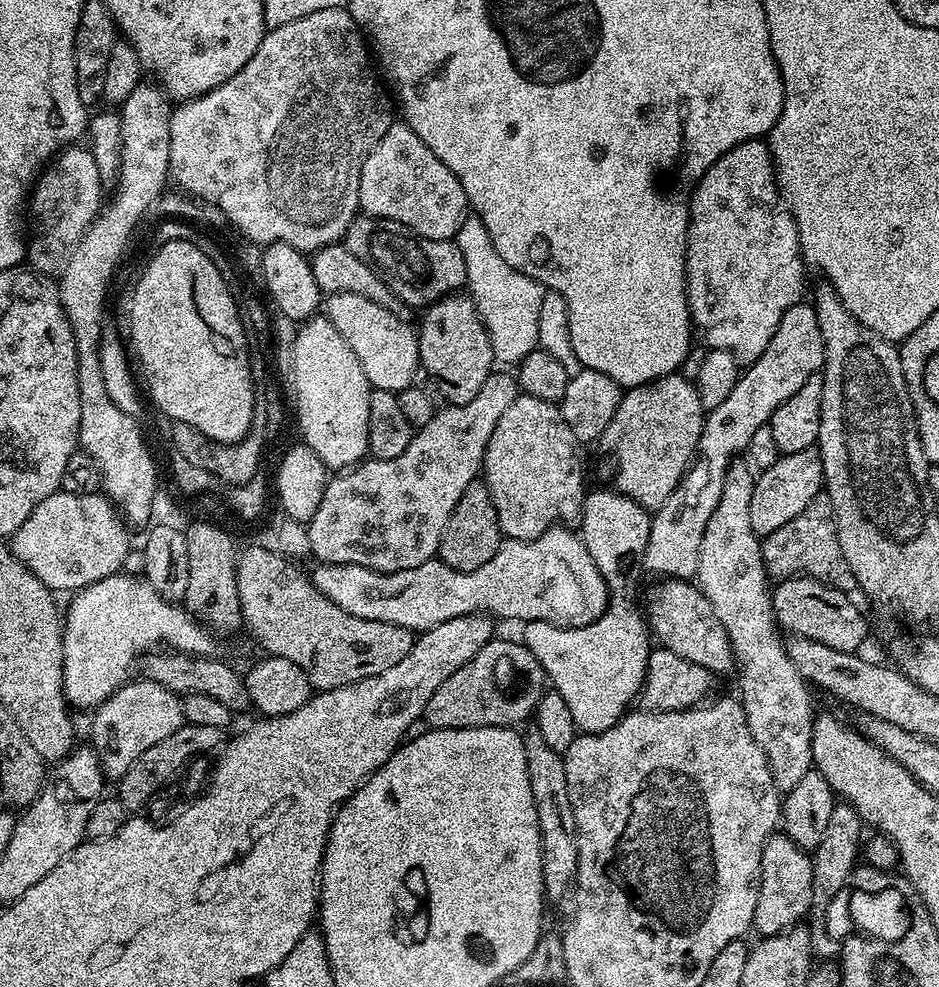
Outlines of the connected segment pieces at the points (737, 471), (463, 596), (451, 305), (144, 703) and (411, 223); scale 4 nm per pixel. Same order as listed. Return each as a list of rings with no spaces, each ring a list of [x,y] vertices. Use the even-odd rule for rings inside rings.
[[[743,459],[733,460],[732,465],[726,470],[726,480],[722,482],[722,496],[718,498],[718,506],[714,506],[714,514],[710,514],[710,522],[706,522],[706,534],[702,534],[702,550],[698,550],[698,570],[694,580],[700,593],[708,599],[710,606],[714,606],[714,614],[718,614],[718,622],[726,630],[738,672],[740,668],[738,699],[740,705],[744,707],[750,734],[754,742],[758,742],[762,754],[766,754],[766,762],[770,766],[770,774],[777,788],[781,793],[786,794],[794,790],[794,785],[806,773],[813,771],[814,711],[812,712],[812,696],[808,693],[809,685],[798,674],[794,662],[790,662],[788,648],[776,623],[776,615],[772,609],[770,577],[764,569],[764,559],[760,549],[762,540],[750,526],[750,494],[754,494],[755,485],[753,469]]]
[[[553,526],[533,540],[505,539],[494,558],[490,558],[490,562],[485,562],[478,566],[478,570],[469,572],[454,570],[438,558],[422,562],[422,566],[397,572],[375,572],[366,566],[349,564],[317,563],[316,569],[310,572],[310,579],[324,600],[334,602],[334,606],[342,606],[346,614],[386,622],[399,628],[410,628],[416,634],[438,626],[450,618],[477,614],[493,618],[501,616],[504,620],[520,620],[519,622],[541,620],[547,624],[555,624],[560,630],[575,630],[593,624],[606,611],[609,581],[605,573],[600,572],[598,566],[594,566],[594,558],[590,558],[588,545],[573,529],[572,533],[568,528],[571,527]]]
[[[453,294],[443,296],[441,300],[435,300],[423,309],[424,321],[418,324],[418,335],[420,338],[420,366],[423,375],[428,375],[436,383],[436,388],[445,396],[448,404],[465,404],[482,390],[482,382],[486,382],[488,375],[494,371],[494,357],[490,338],[486,326],[476,313],[476,307],[471,299],[464,294]]]
[[[147,678],[129,679],[110,699],[101,702],[100,707],[91,713],[92,740],[90,747],[96,751],[100,767],[108,778],[119,778],[138,762],[138,758],[150,746],[162,742],[174,730],[184,724],[184,715],[180,705],[181,697],[157,680]]]
[[[394,122],[368,151],[362,162],[358,186],[359,211],[404,224],[417,236],[451,240],[469,211],[468,199],[454,174],[436,157],[434,150],[403,122]]]

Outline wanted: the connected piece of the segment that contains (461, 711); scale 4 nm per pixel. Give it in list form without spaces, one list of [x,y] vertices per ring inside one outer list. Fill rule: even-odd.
[[[494,638],[466,666],[454,670],[434,695],[426,702],[423,723],[433,728],[516,728],[535,713],[538,702],[546,691],[544,667],[523,644]]]

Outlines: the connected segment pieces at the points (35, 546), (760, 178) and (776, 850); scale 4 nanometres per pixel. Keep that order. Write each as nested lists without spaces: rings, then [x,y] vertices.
[[[61,490],[50,494],[50,498],[42,498],[42,502],[34,506],[30,518],[26,518],[26,522],[22,522],[22,526],[18,526],[16,533],[10,537],[10,547],[18,562],[25,564],[34,574],[34,578],[51,588],[53,593],[75,594],[81,588],[107,576],[115,576],[123,569],[124,559],[130,550],[128,531],[129,525],[116,511],[112,501],[99,491],[70,494]]]
[[[763,139],[747,140],[736,144],[696,184],[692,192],[692,202],[688,206],[688,249],[684,251],[684,286],[688,293],[688,312],[692,315],[692,327],[697,341],[704,343],[705,349],[721,348],[733,352],[741,365],[753,364],[760,357],[762,350],[770,346],[770,338],[774,338],[774,330],[778,330],[778,322],[782,322],[782,314],[790,310],[790,306],[801,303],[804,292],[804,272],[806,265],[800,254],[800,239],[794,218],[788,209],[778,204],[778,189],[776,187],[776,168],[772,165],[772,155]]]
[[[773,834],[768,837],[762,850],[762,862],[760,863],[760,882],[756,893],[756,905],[754,906],[754,918],[752,928],[760,931],[761,937],[777,936],[779,932],[785,932],[787,928],[797,927],[800,920],[809,915],[811,909],[811,878],[813,857],[803,848],[799,848],[792,839],[783,834]]]

